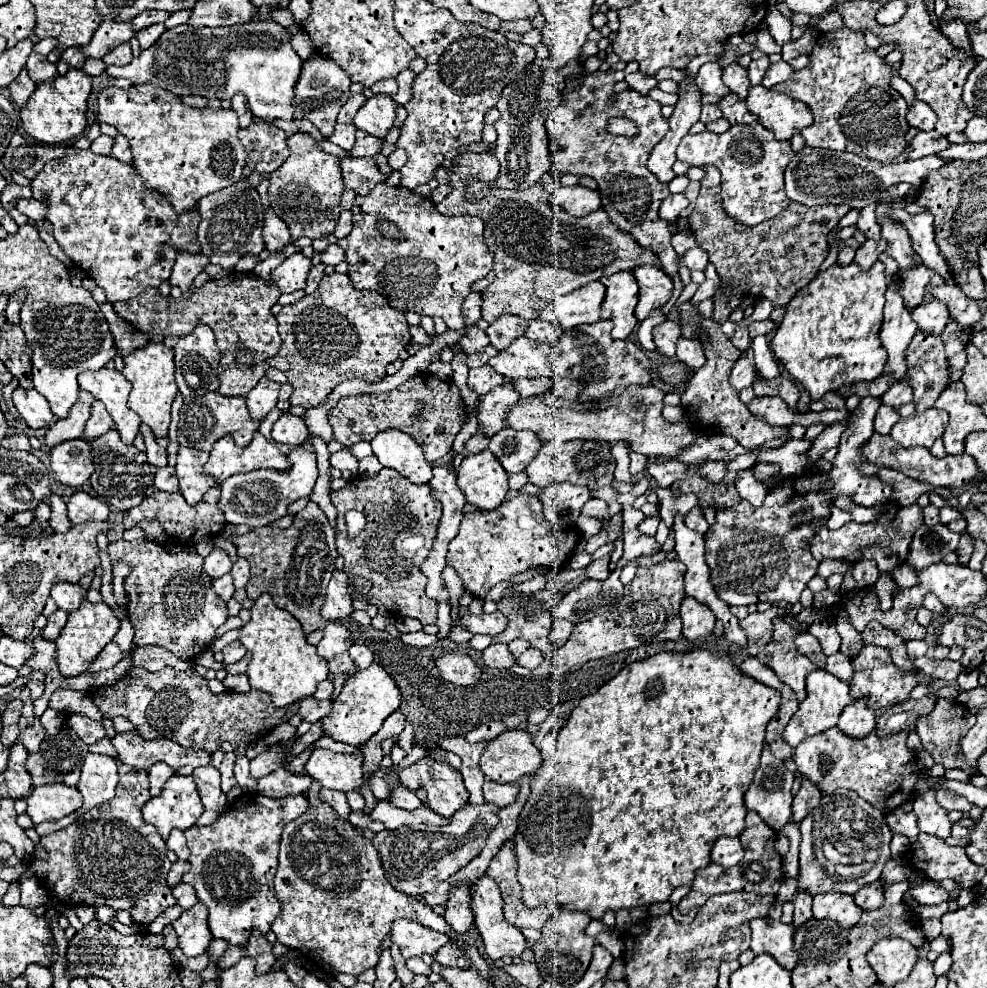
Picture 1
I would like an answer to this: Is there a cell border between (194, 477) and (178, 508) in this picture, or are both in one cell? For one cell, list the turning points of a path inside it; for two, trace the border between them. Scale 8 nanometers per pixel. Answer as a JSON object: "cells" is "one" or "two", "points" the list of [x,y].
{"cells":"two","points":[[179,492],[184,496],[188,505],[194,506],[202,500],[208,489],[218,485]]}

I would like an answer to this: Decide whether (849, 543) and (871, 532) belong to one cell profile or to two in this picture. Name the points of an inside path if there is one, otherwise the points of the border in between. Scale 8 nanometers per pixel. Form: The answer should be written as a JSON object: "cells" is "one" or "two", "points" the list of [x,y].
{"cells":"one","points":[[861,542]]}

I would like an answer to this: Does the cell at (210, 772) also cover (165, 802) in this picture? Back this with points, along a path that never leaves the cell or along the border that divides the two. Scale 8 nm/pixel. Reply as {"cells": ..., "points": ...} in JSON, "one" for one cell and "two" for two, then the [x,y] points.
{"cells":"two","points":[[192,776],[196,782],[202,805],[205,807],[204,814],[196,821],[195,826]]}

